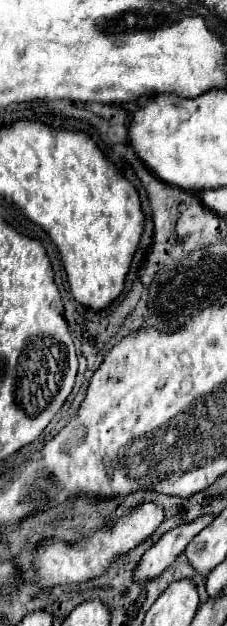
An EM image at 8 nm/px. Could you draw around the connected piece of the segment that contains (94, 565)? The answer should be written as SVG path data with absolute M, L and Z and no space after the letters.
M149 502L149 504L141 504L135 510L131 510L127 516L123 516L107 532L99 530L91 538L81 540L73 546L63 544L59 540L41 542L41 546L37 550L37 556L35 556L41 586L43 588L53 588L57 584L73 584L73 582L83 582L83 580L101 576L117 556L127 554L129 550L137 548L145 538L149 538L159 528L161 522L163 522L163 508Z

